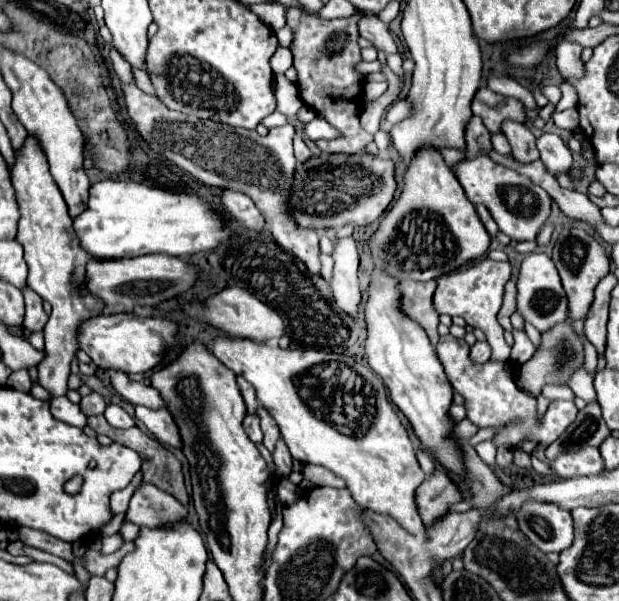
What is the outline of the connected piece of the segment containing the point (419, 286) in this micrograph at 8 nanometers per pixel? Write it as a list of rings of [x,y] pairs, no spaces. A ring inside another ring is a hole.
[[[401,281],[401,309],[407,313],[411,319],[415,319],[429,335],[431,343],[435,345],[439,341],[437,325],[439,325],[439,315],[433,309],[433,293],[435,293],[437,281]]]

